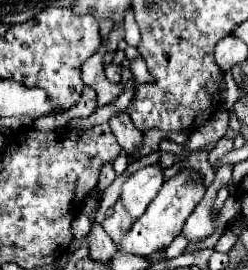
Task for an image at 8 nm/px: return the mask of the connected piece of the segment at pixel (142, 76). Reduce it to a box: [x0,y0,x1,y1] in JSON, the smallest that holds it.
[130,56,150,85]

